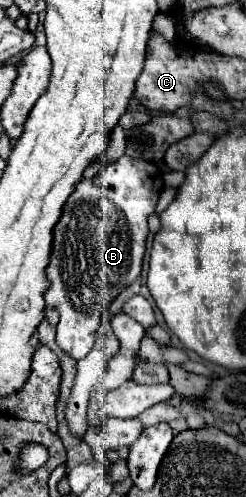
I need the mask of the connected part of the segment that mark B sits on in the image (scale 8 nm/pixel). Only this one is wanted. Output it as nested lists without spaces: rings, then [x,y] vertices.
[[[123,155],[121,159],[109,163],[93,179],[83,179],[71,193],[63,207],[63,215],[53,229],[53,251],[51,263],[47,267],[47,277],[51,287],[45,293],[45,303],[59,311],[57,323],[57,345],[71,357],[85,357],[97,339],[97,329],[101,323],[101,313],[107,301],[115,299],[129,283],[133,283],[141,273],[141,261],[147,241],[147,217],[155,211],[159,193],[163,191],[163,173],[151,161],[141,161]]]

